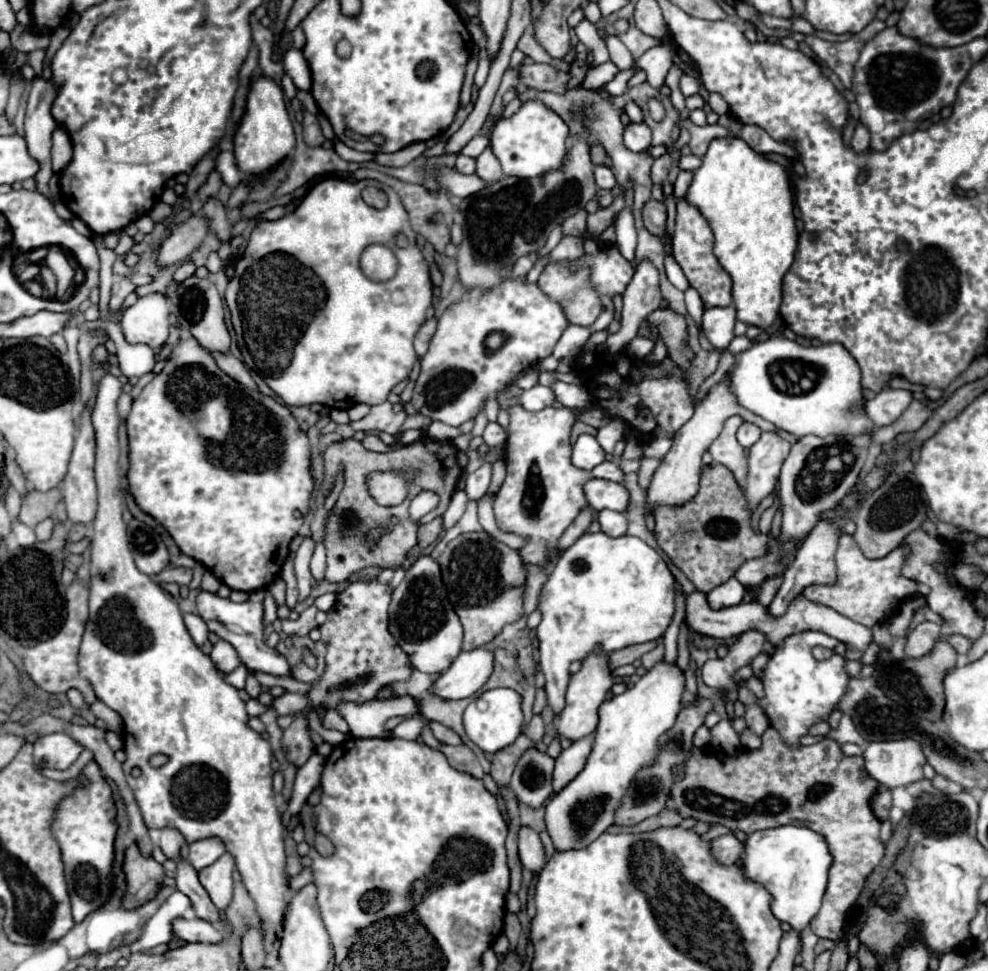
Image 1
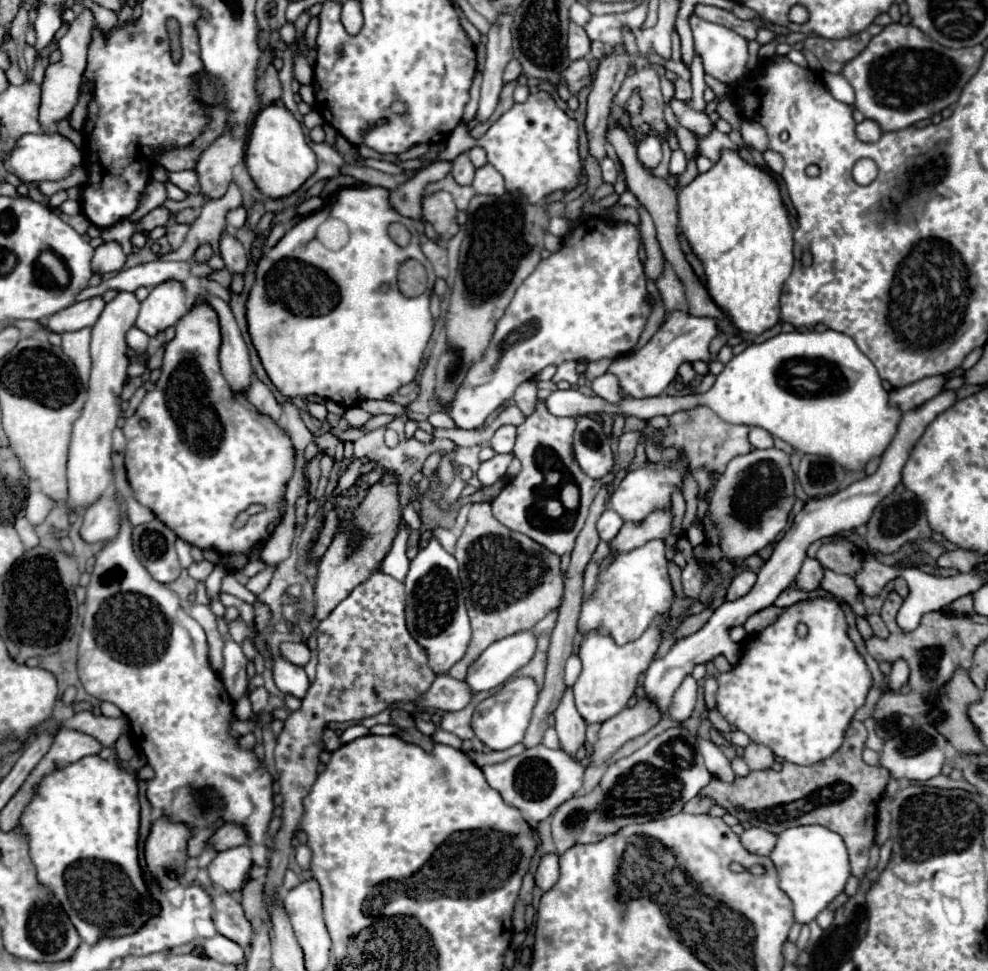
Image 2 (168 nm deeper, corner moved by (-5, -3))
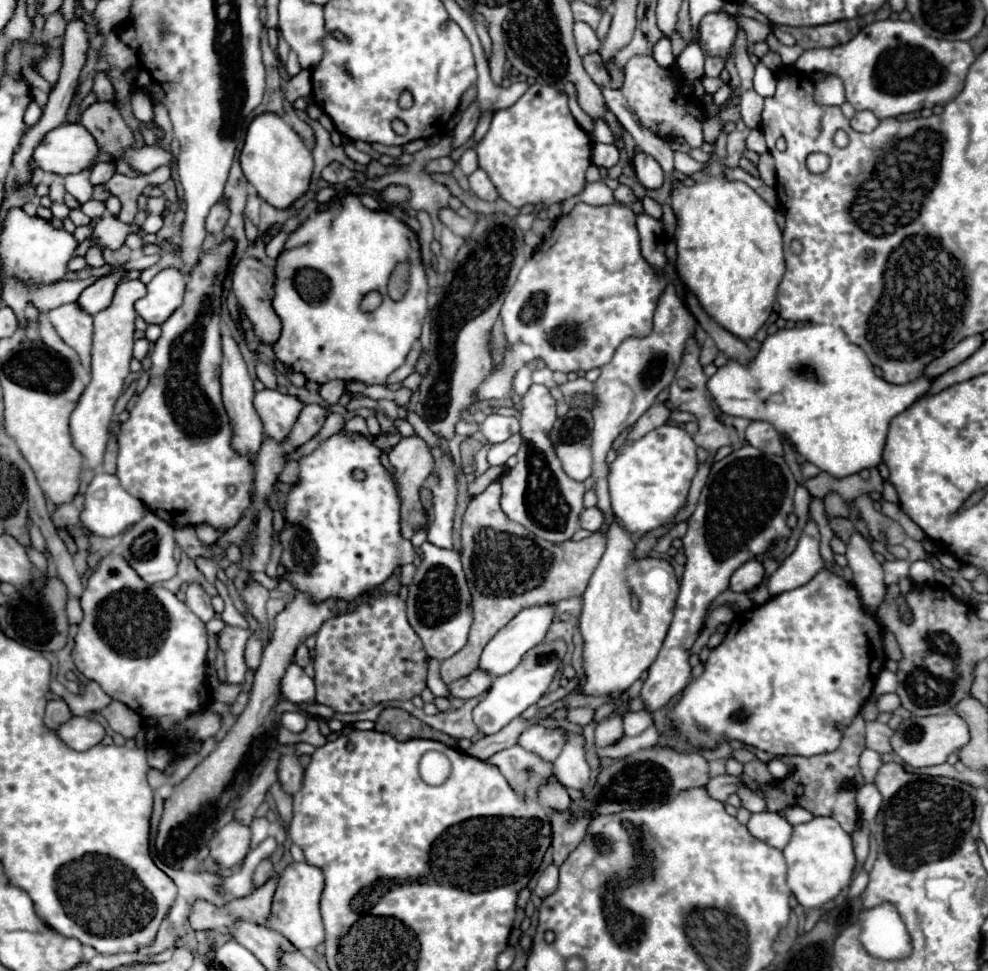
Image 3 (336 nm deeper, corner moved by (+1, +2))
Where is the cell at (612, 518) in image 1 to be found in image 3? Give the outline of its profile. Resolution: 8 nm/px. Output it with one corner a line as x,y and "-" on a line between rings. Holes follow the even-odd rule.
584,508
580,514
580,526
590,532
598,532
604,526
604,514
598,508

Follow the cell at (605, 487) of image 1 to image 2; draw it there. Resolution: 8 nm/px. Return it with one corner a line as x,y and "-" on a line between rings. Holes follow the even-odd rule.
680,457
676,459
676,467
674,469
668,469
668,467
658,465
658,463
650,463
646,469
628,471
626,477
612,491
612,495
608,499
608,507
614,509
624,521
642,521
654,509
670,507
670,493
672,493
674,487
682,485
682,473
684,471
686,469
684,469

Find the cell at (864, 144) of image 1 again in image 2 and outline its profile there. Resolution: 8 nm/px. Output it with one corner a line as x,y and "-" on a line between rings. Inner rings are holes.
866,119
856,127
856,137
864,143
876,143
882,137
882,129
874,121

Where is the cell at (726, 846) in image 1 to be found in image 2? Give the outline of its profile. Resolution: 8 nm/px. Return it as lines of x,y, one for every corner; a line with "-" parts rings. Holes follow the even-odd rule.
746,829
742,835
740,835
740,841
744,845
744,849
748,853
754,853
754,855
768,855
770,849
774,847
774,837
772,833
766,833
764,829

